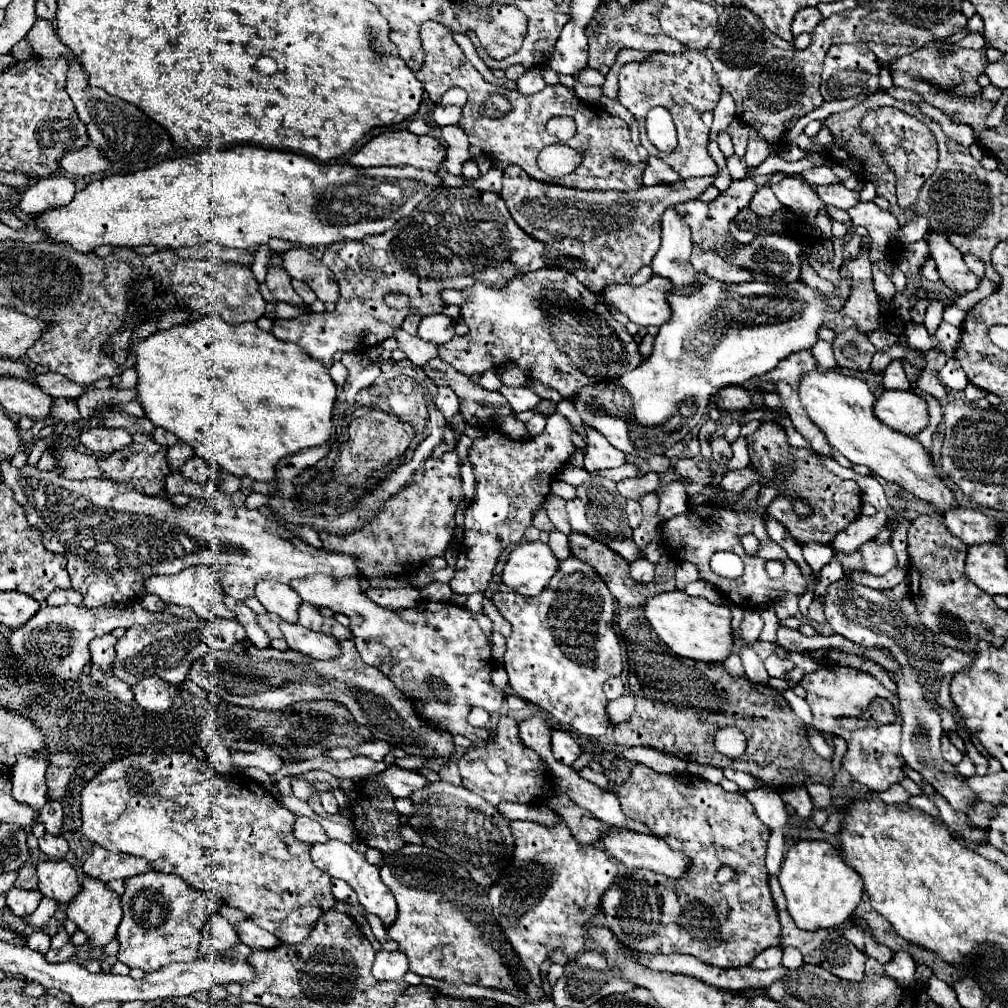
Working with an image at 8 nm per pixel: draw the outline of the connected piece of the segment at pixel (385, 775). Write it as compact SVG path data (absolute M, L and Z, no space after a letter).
M390 767L386 771L368 775L362 781L368 783L372 789L388 789L392 793L392 797L396 797L396 799L410 797L412 791L428 785L428 781L422 775L418 775L416 771L406 771L400 767Z

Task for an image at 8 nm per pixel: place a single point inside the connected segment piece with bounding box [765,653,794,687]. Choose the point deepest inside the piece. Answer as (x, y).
(776, 667)

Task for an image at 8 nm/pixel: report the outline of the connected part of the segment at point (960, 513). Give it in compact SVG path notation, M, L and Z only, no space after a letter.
M954 507L948 509L942 517L946 529L966 545L996 541L996 519L986 517L978 509Z

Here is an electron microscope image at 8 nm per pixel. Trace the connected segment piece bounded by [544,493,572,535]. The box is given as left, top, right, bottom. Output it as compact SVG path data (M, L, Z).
M550 493L544 507L546 507L546 513L548 513L550 521L554 523L554 527L556 527L558 531L562 531L564 535L570 535L572 529L570 529L570 525L568 525L568 517L566 517L564 505L566 505L566 499L562 499L562 497Z

